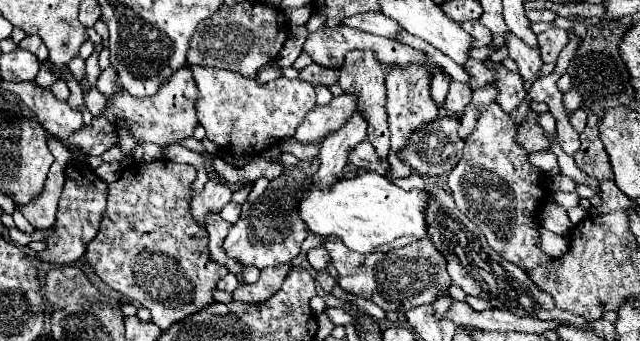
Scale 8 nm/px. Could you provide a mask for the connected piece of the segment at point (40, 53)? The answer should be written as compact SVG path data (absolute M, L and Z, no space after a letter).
M27 35L27 37L19 43L19 47L31 51L33 55L37 55L39 61L45 61L45 59L47 59L47 47L45 47L45 43L41 41L41 37L37 37L37 35Z

